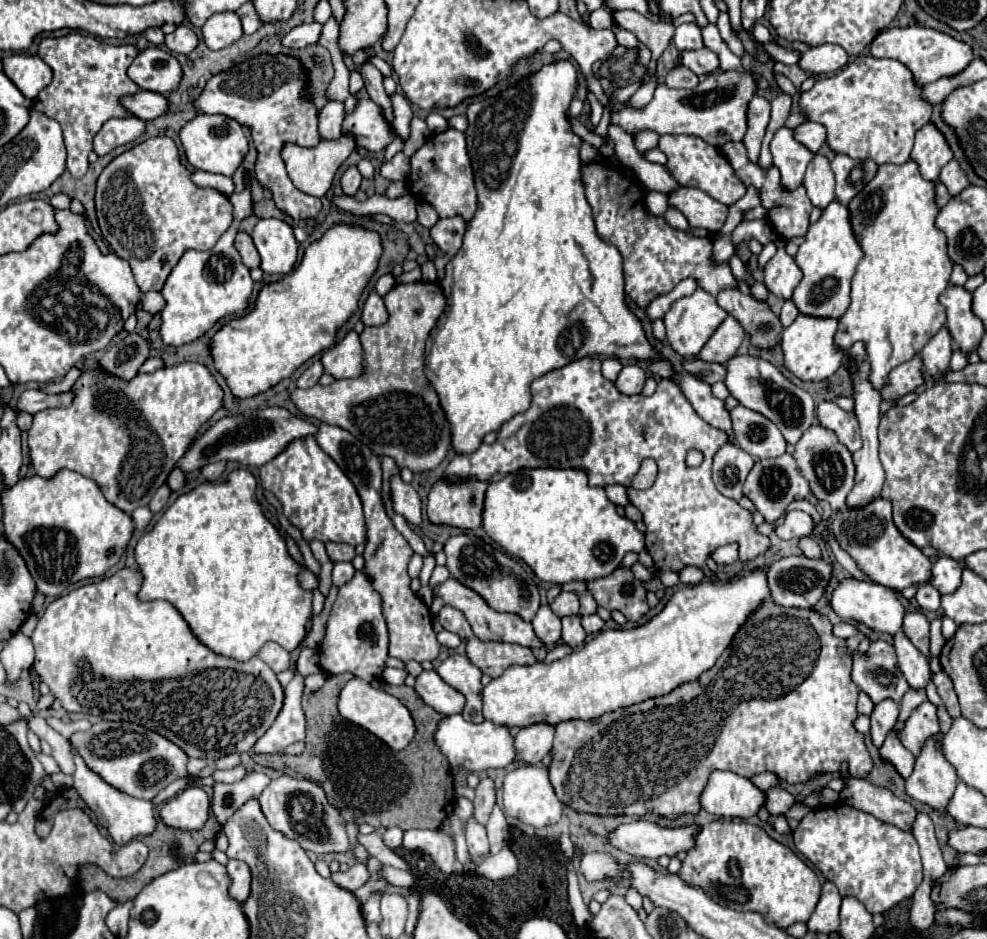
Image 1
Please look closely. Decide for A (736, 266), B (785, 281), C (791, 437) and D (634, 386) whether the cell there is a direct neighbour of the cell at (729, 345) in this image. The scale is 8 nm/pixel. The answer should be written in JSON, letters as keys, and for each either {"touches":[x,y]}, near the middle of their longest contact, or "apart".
{"A":"apart","B":"apart","C":{"touches":[729,358]},"D":"apart"}

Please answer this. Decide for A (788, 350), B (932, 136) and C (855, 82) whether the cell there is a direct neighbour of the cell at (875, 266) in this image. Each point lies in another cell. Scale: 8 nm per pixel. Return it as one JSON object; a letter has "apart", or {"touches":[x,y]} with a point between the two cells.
{"A":{"touches":[835,346]},"B":{"touches":[919,171]},"C":{"touches":[894,163]}}

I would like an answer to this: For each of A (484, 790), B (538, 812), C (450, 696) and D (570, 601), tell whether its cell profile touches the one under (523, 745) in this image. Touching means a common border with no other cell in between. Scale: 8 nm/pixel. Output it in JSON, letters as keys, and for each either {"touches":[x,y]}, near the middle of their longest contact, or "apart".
{"A":"apart","B":{"touches":[527,763]},"C":"apart","D":"apart"}

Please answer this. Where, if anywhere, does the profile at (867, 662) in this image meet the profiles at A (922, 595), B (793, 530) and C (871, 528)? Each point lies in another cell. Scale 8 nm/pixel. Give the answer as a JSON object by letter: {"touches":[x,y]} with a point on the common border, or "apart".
{"A":"apart","B":"apart","C":"apart"}

